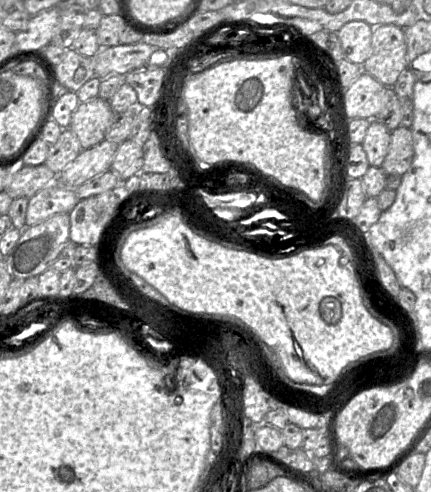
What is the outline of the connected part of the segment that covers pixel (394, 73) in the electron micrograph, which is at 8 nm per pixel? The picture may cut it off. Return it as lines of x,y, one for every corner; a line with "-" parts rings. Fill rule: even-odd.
393,25
374,27
371,39
371,55
361,66
385,87
393,87
400,73
407,68
406,39
404,29

